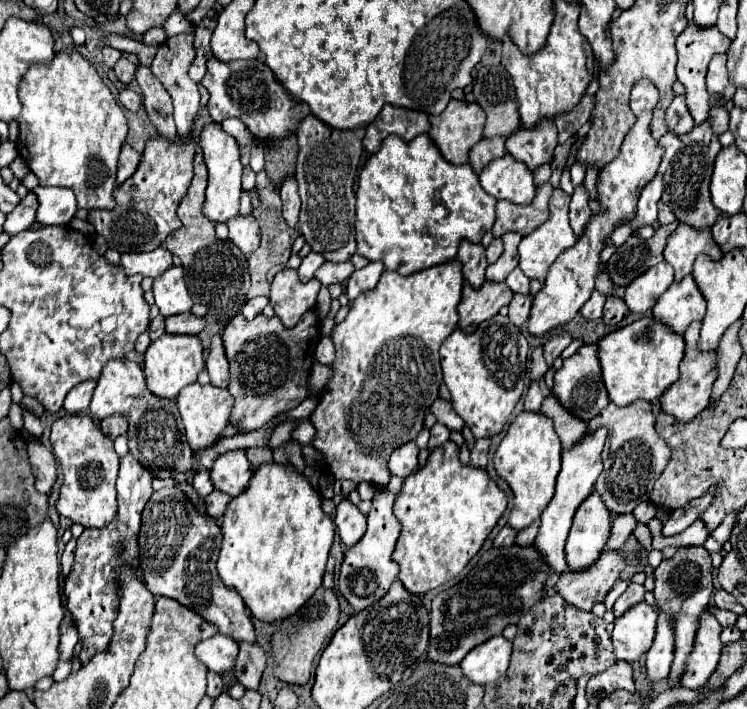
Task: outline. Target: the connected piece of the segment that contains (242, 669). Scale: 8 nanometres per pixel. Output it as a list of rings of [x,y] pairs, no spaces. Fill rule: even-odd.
[[[240,643],[240,653],[234,667],[238,683],[242,683],[246,689],[258,689],[264,667],[266,667],[264,651],[258,645]]]

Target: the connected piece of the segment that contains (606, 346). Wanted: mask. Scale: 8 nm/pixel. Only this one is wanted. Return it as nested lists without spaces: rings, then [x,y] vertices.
[[[642,317],[628,327],[608,333],[598,341],[598,361],[602,367],[602,379],[608,389],[610,401],[616,403],[618,407],[626,407],[636,399],[644,399],[644,401],[658,399],[678,379],[678,363],[682,361],[682,355],[684,355],[684,339],[654,317]]]

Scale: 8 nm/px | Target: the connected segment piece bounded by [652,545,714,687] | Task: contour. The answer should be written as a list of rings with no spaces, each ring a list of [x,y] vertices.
[[[678,547],[672,559],[664,559],[654,569],[654,597],[656,597],[656,611],[666,611],[674,619],[674,661],[670,667],[668,683],[674,687],[680,687],[682,671],[686,667],[686,659],[690,657],[690,651],[694,647],[694,635],[698,631],[698,619],[702,617],[702,611],[708,609],[710,597],[714,591],[712,583],[712,559],[710,551],[706,547]]]

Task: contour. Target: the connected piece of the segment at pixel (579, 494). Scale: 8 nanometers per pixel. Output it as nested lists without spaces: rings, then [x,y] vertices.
[[[598,429],[596,433],[586,433],[586,437],[580,443],[576,443],[576,447],[572,447],[570,451],[562,451],[562,469],[558,473],[556,493],[542,513],[540,531],[534,539],[534,547],[542,555],[542,561],[548,563],[550,573],[562,575],[566,569],[564,543],[566,543],[566,537],[568,537],[568,531],[572,527],[578,507],[584,503],[584,499],[588,499],[594,493],[594,483],[598,475],[602,473],[600,451],[604,447],[604,441],[606,441],[606,429]]]

